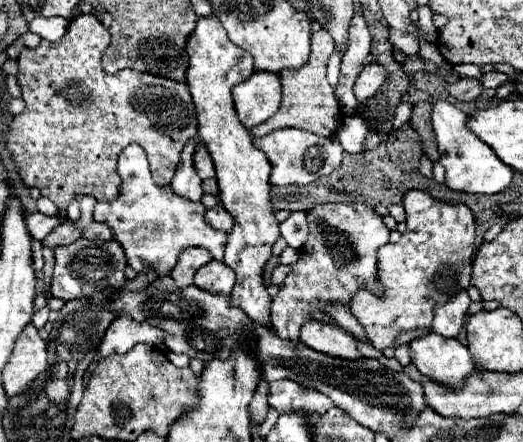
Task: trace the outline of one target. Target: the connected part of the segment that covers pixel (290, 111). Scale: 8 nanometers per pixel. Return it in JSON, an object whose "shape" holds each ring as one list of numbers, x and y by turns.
{"shape":[[326,29,312,33,310,61,304,67,300,67,300,71,280,71,282,105,274,117,256,125,250,131,252,137,264,137,264,135,268,135,276,129,282,129,282,127,304,129,304,131,310,131,310,133,316,133,322,137,332,137,336,133,336,127,340,125,340,119,342,119,342,111,340,111,340,105,334,97,332,87,326,81,326,63,328,63,328,57,332,55,332,51,334,51,334,41]]}

